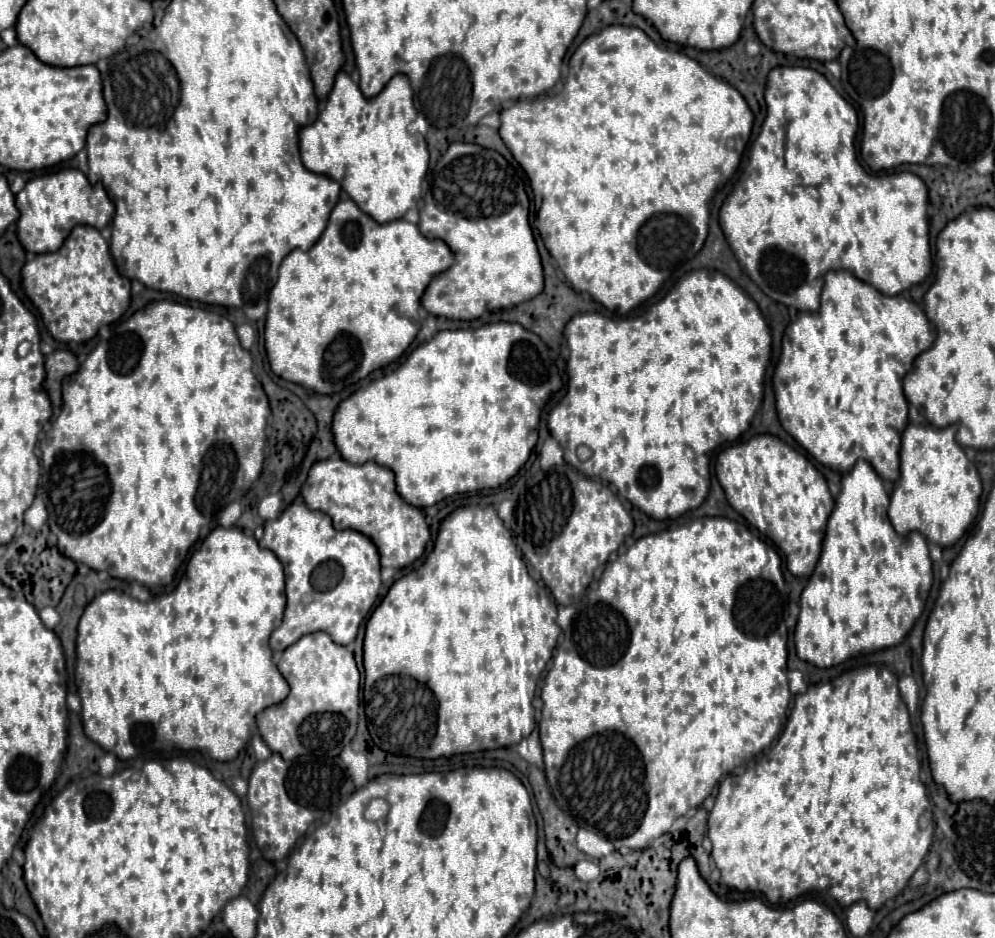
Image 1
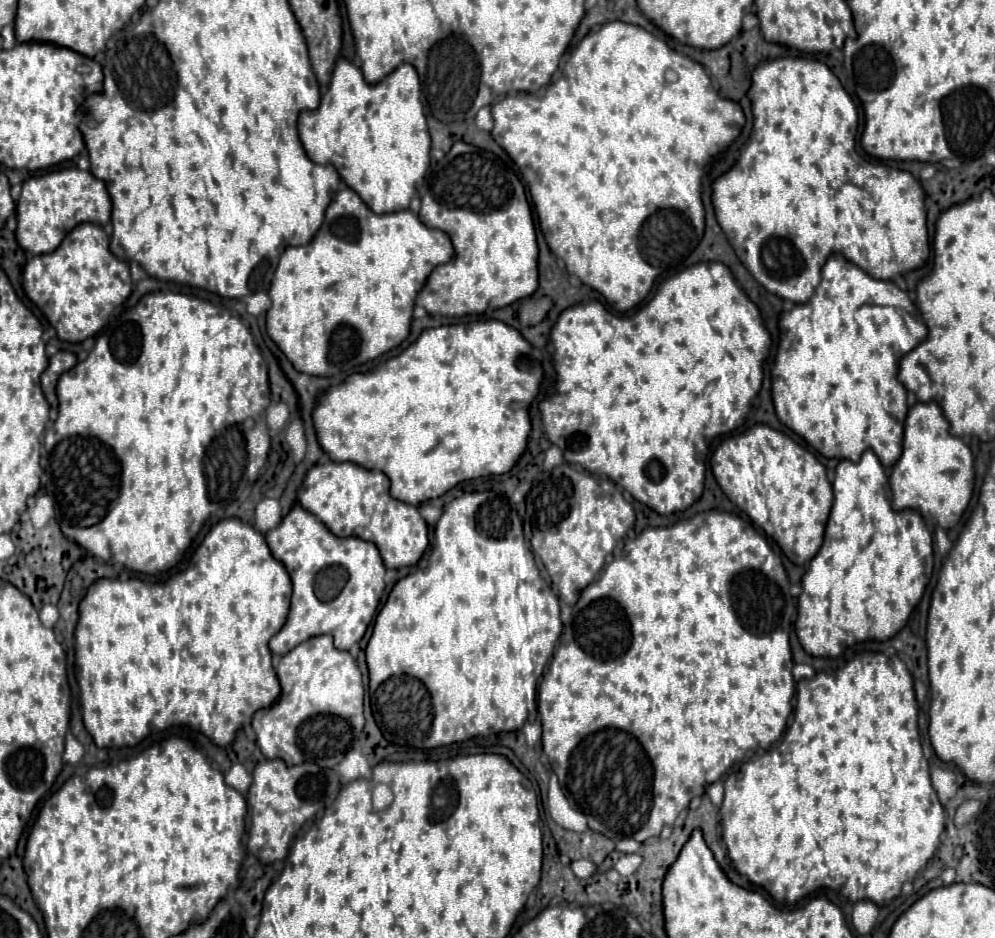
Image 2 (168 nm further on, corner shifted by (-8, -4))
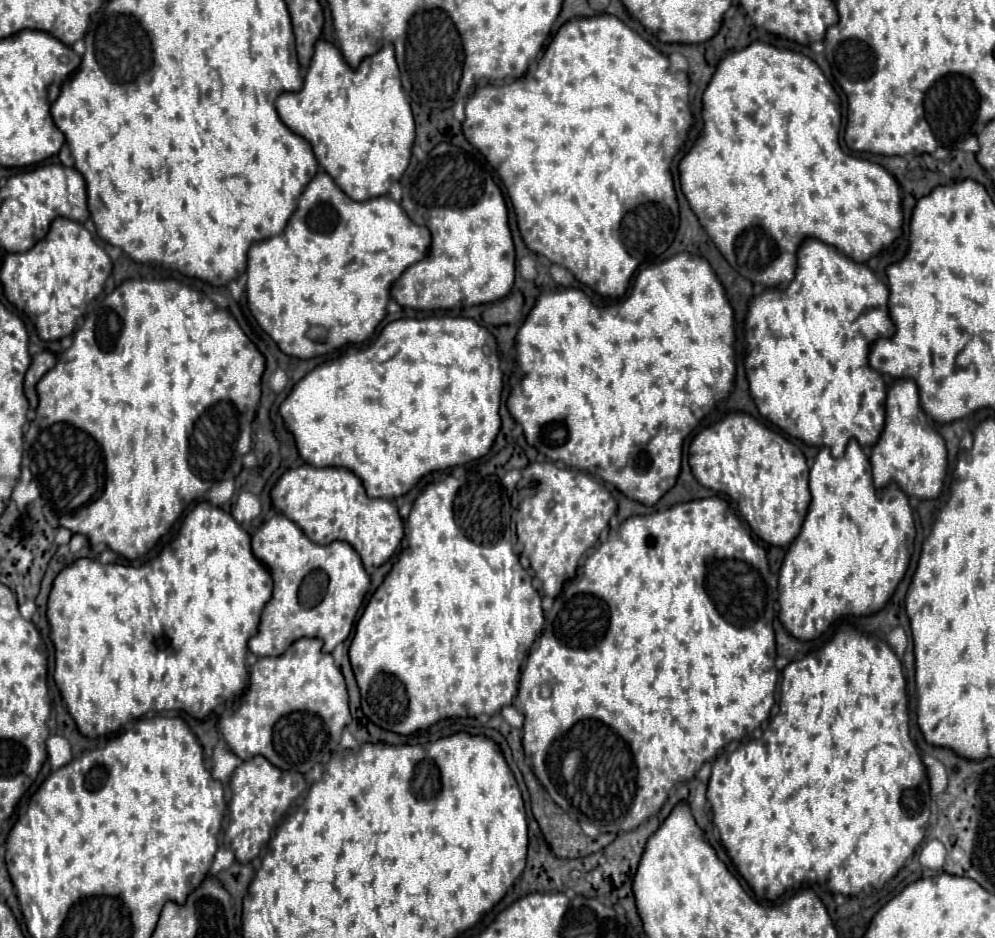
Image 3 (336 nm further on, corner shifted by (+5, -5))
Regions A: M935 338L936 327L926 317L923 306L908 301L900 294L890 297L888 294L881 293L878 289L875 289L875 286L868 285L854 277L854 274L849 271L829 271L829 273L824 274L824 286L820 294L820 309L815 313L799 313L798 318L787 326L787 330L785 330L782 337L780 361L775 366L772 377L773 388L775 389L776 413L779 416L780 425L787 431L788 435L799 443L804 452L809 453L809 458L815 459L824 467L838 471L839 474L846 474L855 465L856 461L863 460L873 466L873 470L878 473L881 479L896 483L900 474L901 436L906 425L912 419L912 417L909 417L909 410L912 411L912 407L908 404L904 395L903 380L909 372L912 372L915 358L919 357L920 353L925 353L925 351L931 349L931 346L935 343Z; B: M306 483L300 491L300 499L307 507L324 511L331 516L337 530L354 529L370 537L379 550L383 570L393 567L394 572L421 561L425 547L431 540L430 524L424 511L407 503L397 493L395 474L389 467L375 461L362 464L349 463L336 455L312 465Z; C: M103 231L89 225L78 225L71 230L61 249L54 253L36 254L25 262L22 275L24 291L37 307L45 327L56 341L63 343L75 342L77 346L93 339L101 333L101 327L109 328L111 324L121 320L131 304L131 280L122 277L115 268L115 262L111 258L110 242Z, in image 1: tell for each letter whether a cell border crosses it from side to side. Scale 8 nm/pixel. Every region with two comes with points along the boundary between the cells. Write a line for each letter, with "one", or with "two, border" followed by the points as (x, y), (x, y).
A: one
B: one
C: one

